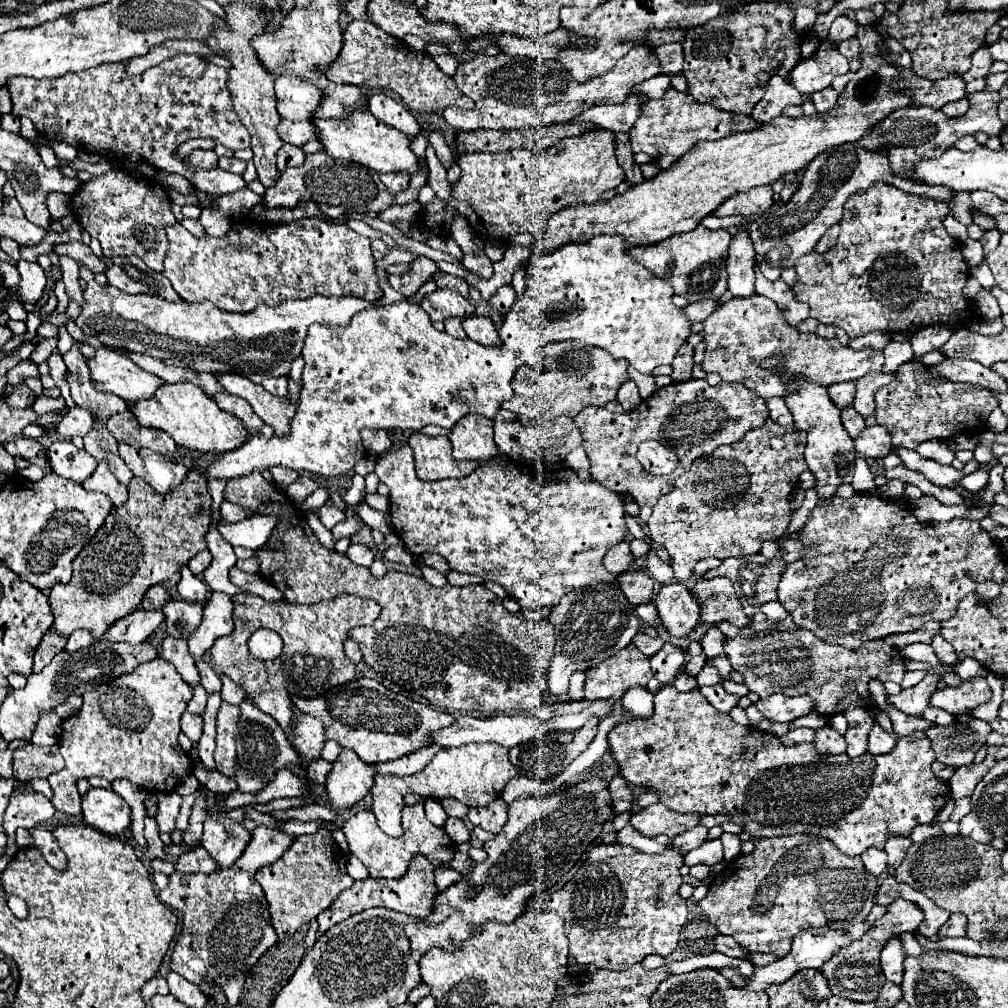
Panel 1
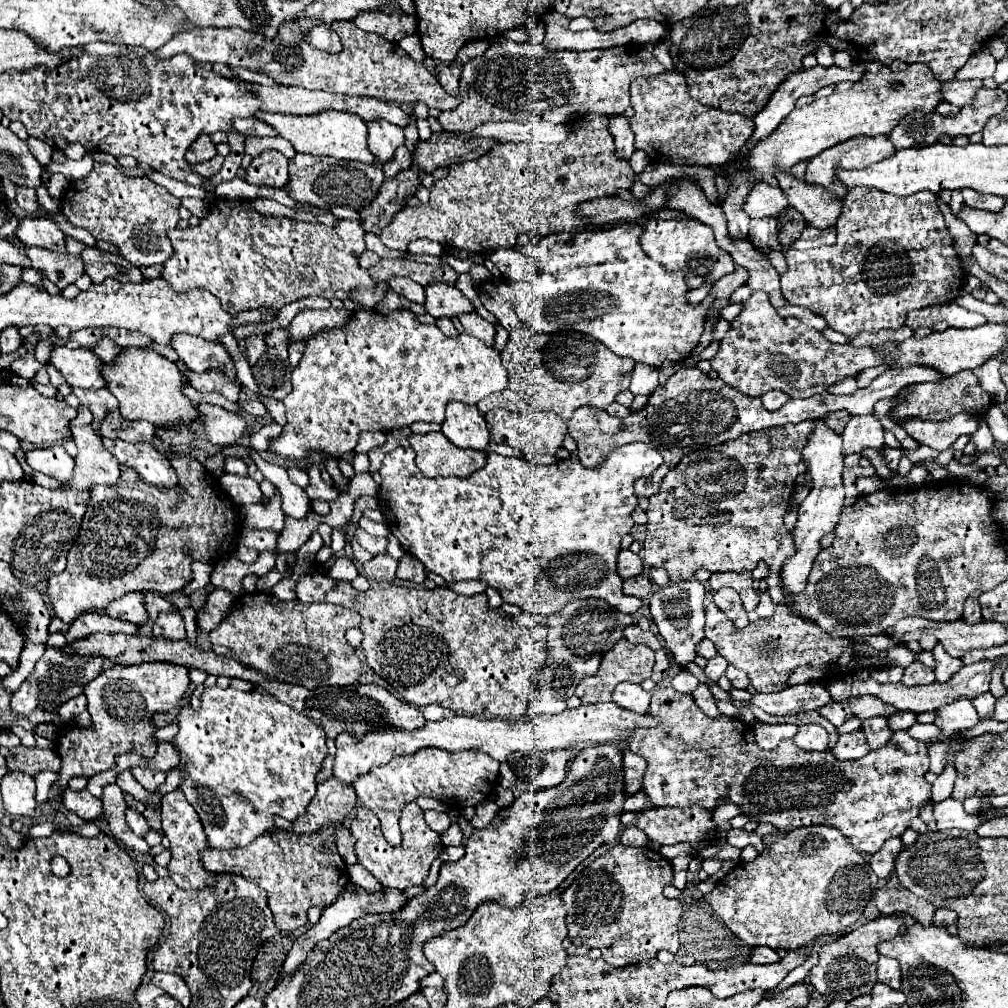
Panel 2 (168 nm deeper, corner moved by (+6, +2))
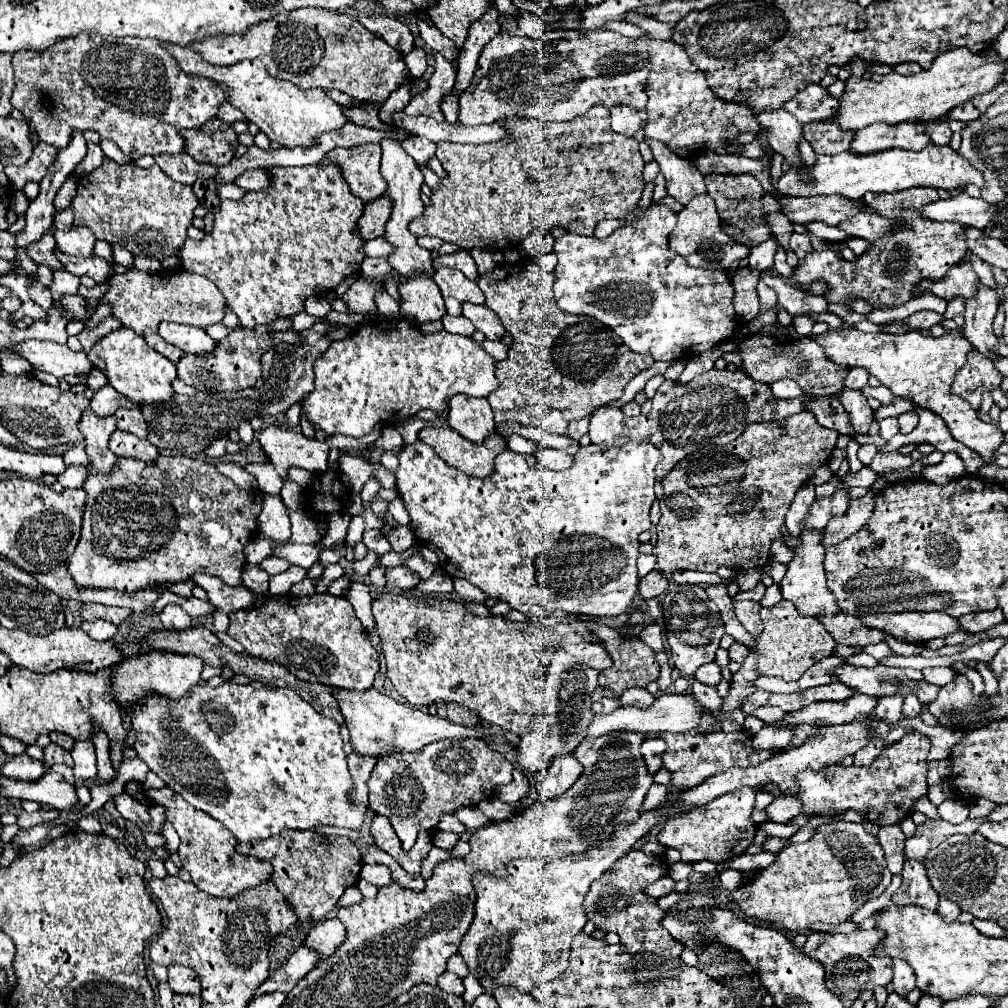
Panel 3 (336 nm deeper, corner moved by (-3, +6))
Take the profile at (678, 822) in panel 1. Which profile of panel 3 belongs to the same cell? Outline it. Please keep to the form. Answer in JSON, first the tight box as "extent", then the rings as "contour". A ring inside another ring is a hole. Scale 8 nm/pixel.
{"extent":[655,787,757,863],"contour":[[[753,787],[735,789],[733,793],[721,795],[707,805],[669,815],[661,829],[655,833],[655,839],[665,847],[679,849],[683,863],[695,863],[703,859],[713,863],[729,861],[737,855],[743,855],[757,833],[757,825],[751,821],[753,803],[755,803]]]}

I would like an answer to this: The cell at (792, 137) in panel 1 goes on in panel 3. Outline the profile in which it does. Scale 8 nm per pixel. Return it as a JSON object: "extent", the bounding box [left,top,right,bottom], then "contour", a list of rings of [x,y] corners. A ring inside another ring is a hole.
{"extent":[829,49,1005,131],"contour":[[[953,49],[941,53],[931,69],[903,77],[897,73],[883,75],[881,81],[847,81],[845,93],[839,97],[839,109],[829,119],[839,125],[841,131],[859,131],[871,123],[931,123],[939,117],[945,117],[953,107],[969,101],[977,93],[989,91],[995,83],[1001,81],[1001,73],[1005,71],[1005,61],[1001,57],[983,59],[969,49]]]}

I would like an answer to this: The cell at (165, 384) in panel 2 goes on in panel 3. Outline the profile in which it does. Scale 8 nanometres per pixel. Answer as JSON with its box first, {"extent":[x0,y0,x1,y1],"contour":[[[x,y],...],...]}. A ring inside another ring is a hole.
{"extent":[87,327,177,407],"contour":[[[125,327],[113,331],[107,337],[103,337],[101,341],[97,341],[87,355],[89,355],[91,363],[107,375],[109,385],[113,385],[123,397],[137,403],[139,407],[151,405],[151,403],[165,403],[175,395],[175,391],[173,391],[173,381],[177,377],[175,365],[167,357],[163,357],[161,353],[151,349],[141,335],[137,335]]]}

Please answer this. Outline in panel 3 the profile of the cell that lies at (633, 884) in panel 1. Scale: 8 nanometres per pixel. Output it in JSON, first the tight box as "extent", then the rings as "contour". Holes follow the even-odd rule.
{"extent":[583,851,685,957],"contour":[[[629,851],[625,857],[617,859],[609,871],[601,875],[601,879],[593,881],[585,901],[583,909],[587,915],[587,921],[593,921],[597,929],[605,933],[617,933],[621,937],[621,945],[625,945],[629,955],[637,953],[655,953],[655,955],[667,955],[677,957],[685,949],[685,945],[671,937],[667,929],[663,929],[661,921],[667,917],[669,909],[661,909],[657,905],[655,897],[649,897],[643,893],[643,889],[657,879],[667,875],[667,863],[659,857],[647,857],[643,851]]]}

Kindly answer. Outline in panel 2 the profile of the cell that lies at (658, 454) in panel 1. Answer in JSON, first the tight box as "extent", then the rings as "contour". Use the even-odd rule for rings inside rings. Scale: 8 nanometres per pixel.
{"extent":[378,443,662,615],"contour":[[[630,443],[608,453],[598,469],[580,465],[576,455],[554,463],[536,465],[528,459],[488,455],[486,465],[468,479],[458,477],[422,477],[414,463],[410,447],[398,447],[384,457],[380,467],[382,483],[378,507],[386,517],[388,529],[400,539],[402,547],[412,553],[422,565],[440,575],[446,583],[478,579],[496,589],[504,603],[518,605],[528,613],[552,615],[568,601],[576,599],[604,599],[616,611],[636,613],[642,601],[622,593],[622,579],[616,573],[616,557],[620,541],[630,533],[634,521],[630,513],[638,507],[634,481],[650,477],[662,465],[662,455],[644,443]]]}

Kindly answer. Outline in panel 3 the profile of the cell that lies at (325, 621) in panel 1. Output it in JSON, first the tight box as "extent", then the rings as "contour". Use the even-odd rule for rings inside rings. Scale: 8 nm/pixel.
{"extent":[227,593,379,691],"contour":[[[315,593],[309,597],[295,597],[295,595],[267,597],[261,607],[233,611],[229,615],[227,635],[239,641],[245,647],[247,655],[253,655],[265,661],[275,661],[303,681],[315,681],[315,683],[341,687],[341,689],[365,691],[371,687],[373,677],[379,671],[379,655],[373,649],[369,635],[363,631],[353,605],[345,597],[335,597],[329,593]]]}

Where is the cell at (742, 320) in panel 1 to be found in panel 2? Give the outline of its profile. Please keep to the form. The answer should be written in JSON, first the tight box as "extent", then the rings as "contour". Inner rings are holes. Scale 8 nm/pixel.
{"extent":[710,291,884,399],"contour":[[[756,291],[744,303],[744,311],[730,323],[730,331],[724,335],[720,343],[720,351],[710,363],[722,381],[726,381],[728,385],[732,385],[744,395],[760,397],[770,389],[782,389],[790,397],[806,399],[806,397],[824,393],[830,385],[838,383],[844,377],[856,377],[862,369],[884,363],[884,355],[878,351],[878,347],[850,347],[850,345],[828,343],[816,329],[806,327],[806,325],[798,325],[796,329],[792,329],[778,315],[778,311],[770,305],[768,295],[764,291]]]}

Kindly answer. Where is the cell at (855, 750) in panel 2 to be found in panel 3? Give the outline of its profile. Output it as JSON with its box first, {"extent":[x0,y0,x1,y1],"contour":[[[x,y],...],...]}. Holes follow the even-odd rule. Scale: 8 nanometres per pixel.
{"extent":[853,737,883,765],"contour":[[[869,737],[869,743],[859,749],[855,755],[853,755],[853,765],[869,765],[875,761],[875,757],[881,753],[883,749],[883,739],[881,737]]]}

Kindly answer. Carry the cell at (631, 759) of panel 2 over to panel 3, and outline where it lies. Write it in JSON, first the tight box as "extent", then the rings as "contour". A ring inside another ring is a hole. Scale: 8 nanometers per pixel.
{"extent":[641,737,665,773],"contour":[[[659,737],[653,739],[645,739],[641,743],[641,755],[645,759],[645,765],[649,769],[649,773],[657,773],[661,769],[661,753],[665,751],[665,741]]]}

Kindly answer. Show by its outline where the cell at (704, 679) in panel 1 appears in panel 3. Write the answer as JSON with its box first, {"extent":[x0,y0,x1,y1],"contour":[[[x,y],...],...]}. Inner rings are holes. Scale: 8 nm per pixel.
{"extent":[729,643,749,663],"contour":[[[733,643],[729,647],[729,659],[735,663],[743,663],[747,655],[749,655],[749,649],[745,649],[745,645],[741,645],[741,643]]]}

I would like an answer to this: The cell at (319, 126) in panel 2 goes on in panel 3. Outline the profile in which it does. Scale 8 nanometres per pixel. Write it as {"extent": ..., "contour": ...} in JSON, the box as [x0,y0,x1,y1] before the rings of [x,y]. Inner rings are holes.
{"extent":[167,43,347,147],"contour":[[[167,43],[169,53],[177,59],[179,67],[189,75],[203,75],[217,83],[229,85],[229,103],[241,109],[251,123],[255,123],[269,139],[281,143],[283,147],[311,147],[317,145],[317,137],[321,133],[339,131],[343,125],[347,125],[345,109],[343,105],[335,103],[329,95],[325,95],[321,89],[313,91],[301,91],[297,85],[289,81],[281,81],[271,77],[261,61],[257,59],[245,59],[229,67],[219,67],[209,61],[203,61],[193,49],[187,47],[175,47]]]}

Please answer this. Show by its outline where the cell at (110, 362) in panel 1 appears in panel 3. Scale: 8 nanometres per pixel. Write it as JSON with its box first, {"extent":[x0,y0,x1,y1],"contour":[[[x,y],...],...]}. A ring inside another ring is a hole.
{"extent":[11,339,95,379],"contour":[[[29,339],[21,345],[11,347],[11,351],[25,357],[35,369],[47,371],[57,379],[69,375],[89,375],[95,369],[85,351],[73,351],[67,345],[59,345],[53,341]]]}

